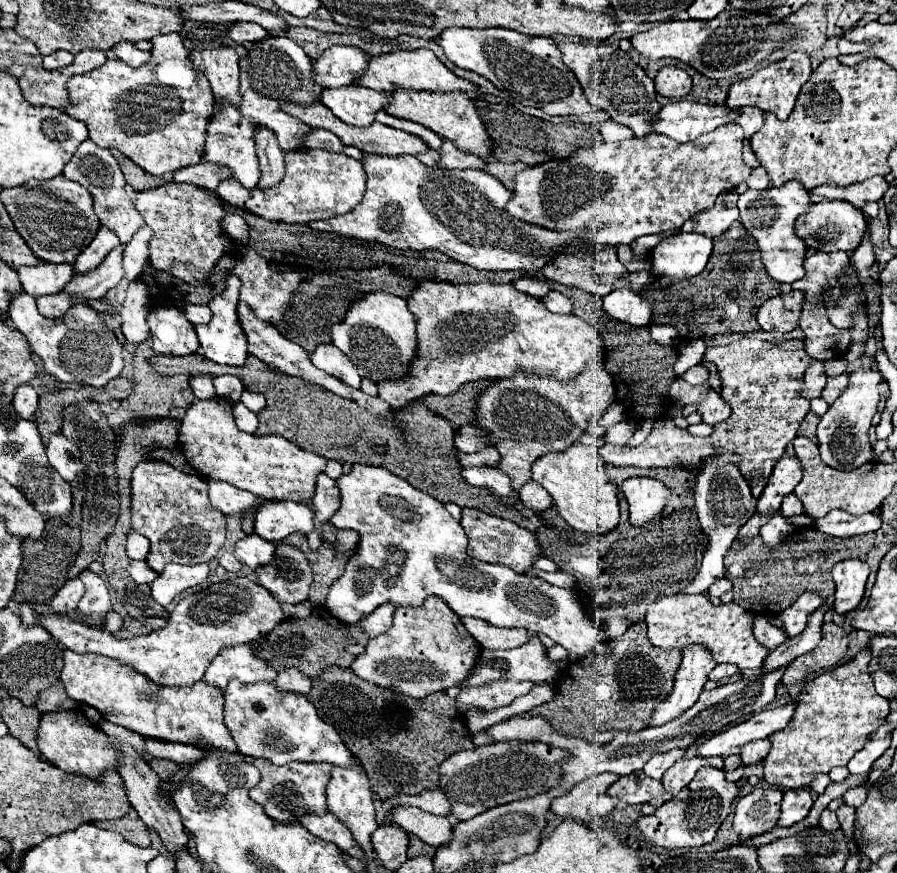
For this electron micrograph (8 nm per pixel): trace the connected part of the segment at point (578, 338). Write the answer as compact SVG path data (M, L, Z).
M423 281L419 283L411 297L407 299L411 313L417 319L417 355L411 361L407 377L399 381L381 381L379 397L385 399L393 409L401 409L415 399L429 393L447 395L455 393L467 381L479 379L503 379L511 377L517 369L527 369L537 375L553 375L567 381L581 373L581 369L599 353L605 353L603 339L595 333L587 321L575 315L555 315L545 309L545 305L513 289L513 285L495 283L447 283L447 281Z

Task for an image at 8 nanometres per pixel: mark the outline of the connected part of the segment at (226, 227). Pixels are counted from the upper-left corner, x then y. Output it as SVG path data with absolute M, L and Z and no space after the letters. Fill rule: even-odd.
M229 213L229 215L223 219L221 227L223 227L223 231L225 231L231 239L235 239L235 241L241 243L241 245L247 245L249 229L247 229L247 223L245 223L243 217L239 217L239 215L235 215L235 213Z

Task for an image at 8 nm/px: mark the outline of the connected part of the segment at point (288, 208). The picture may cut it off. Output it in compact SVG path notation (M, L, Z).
M293 149L285 153L285 177L271 189L245 189L235 179L223 179L217 187L217 195L233 207L241 207L267 221L281 223L311 223L319 219L331 219L351 211L365 193L365 169L361 161L347 157L345 153L331 153L323 149Z

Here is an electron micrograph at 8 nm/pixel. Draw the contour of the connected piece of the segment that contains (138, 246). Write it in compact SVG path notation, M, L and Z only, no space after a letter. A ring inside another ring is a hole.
M143 225L125 245L123 267L125 267L125 277L129 277L129 281L137 279L143 273L145 265L149 263L149 239L151 239L151 227Z

